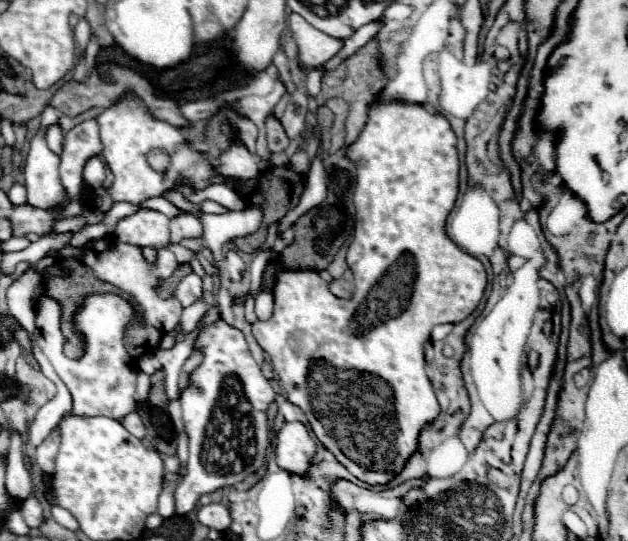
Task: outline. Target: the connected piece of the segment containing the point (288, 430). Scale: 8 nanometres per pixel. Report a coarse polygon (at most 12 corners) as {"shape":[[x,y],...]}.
{"shape":[[299,424],[277,434],[277,464],[307,478],[317,442]]}

